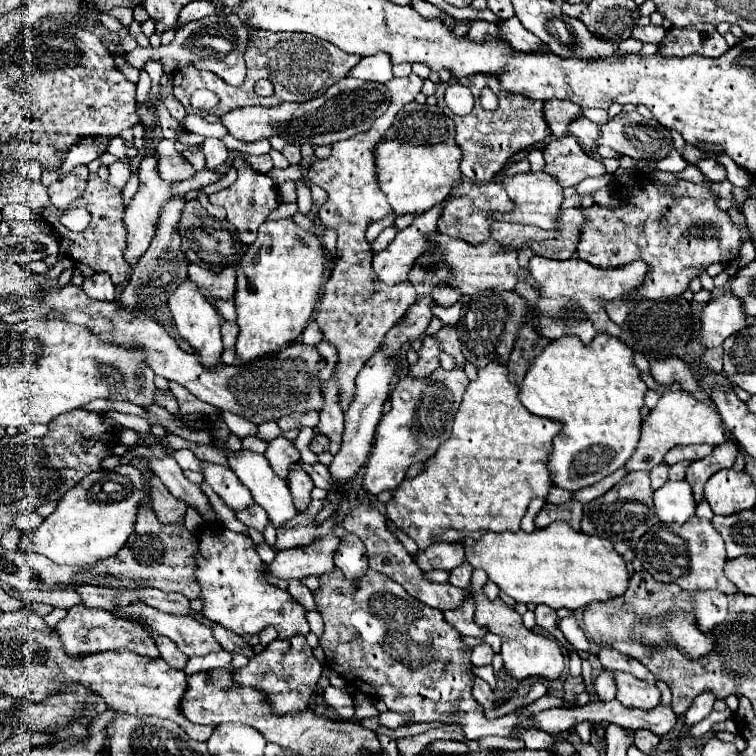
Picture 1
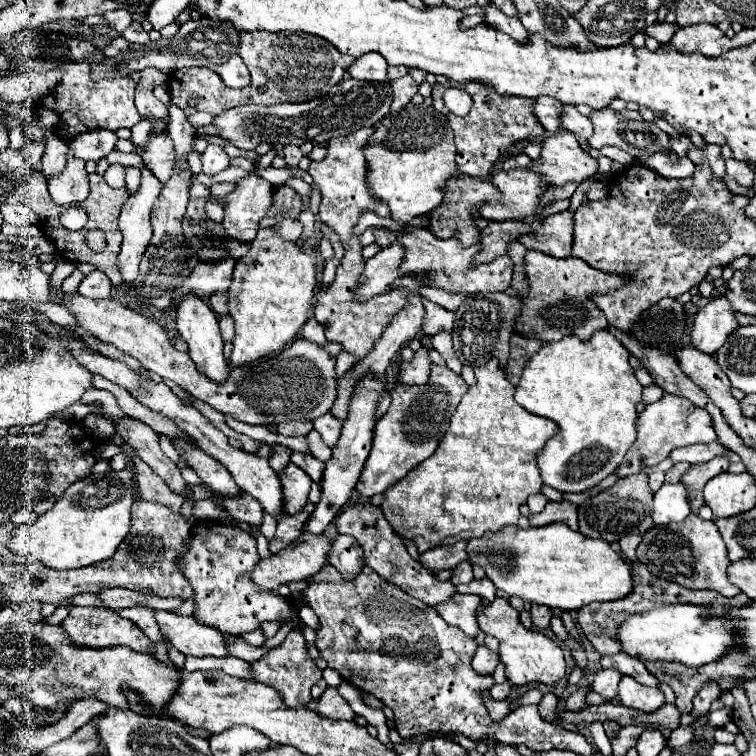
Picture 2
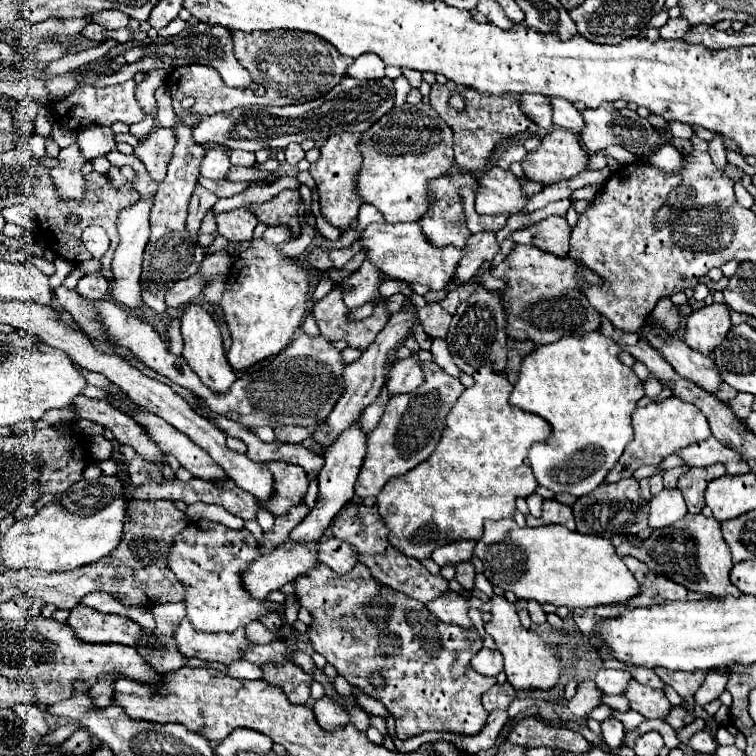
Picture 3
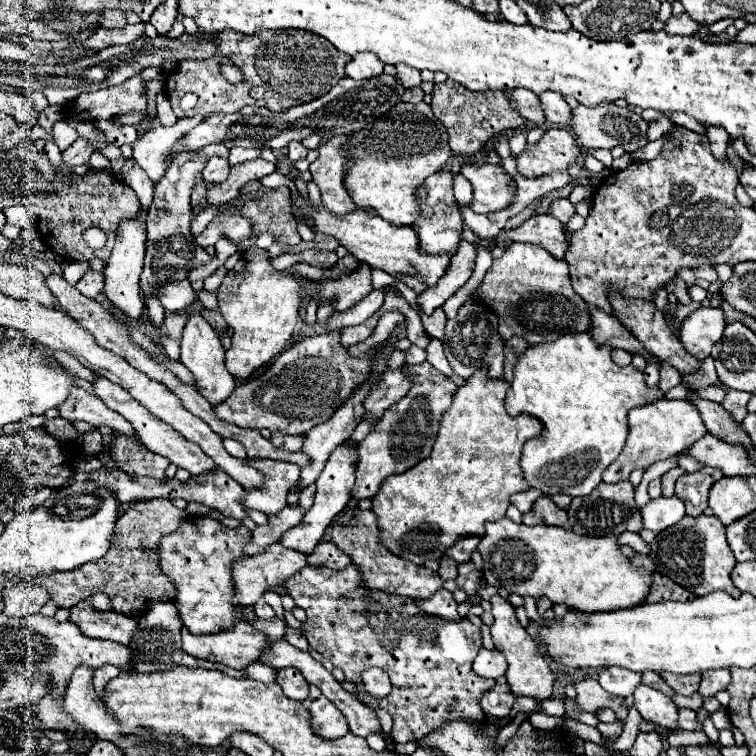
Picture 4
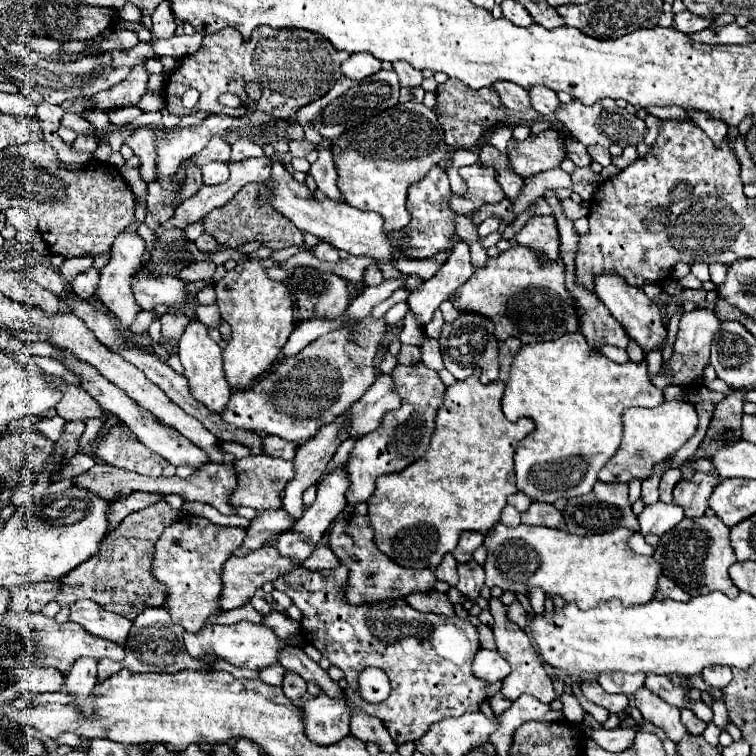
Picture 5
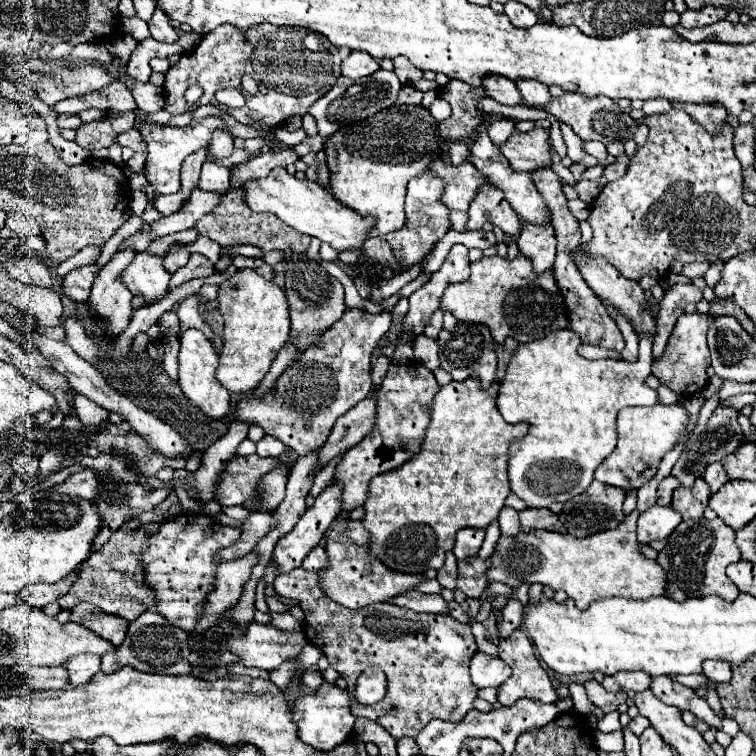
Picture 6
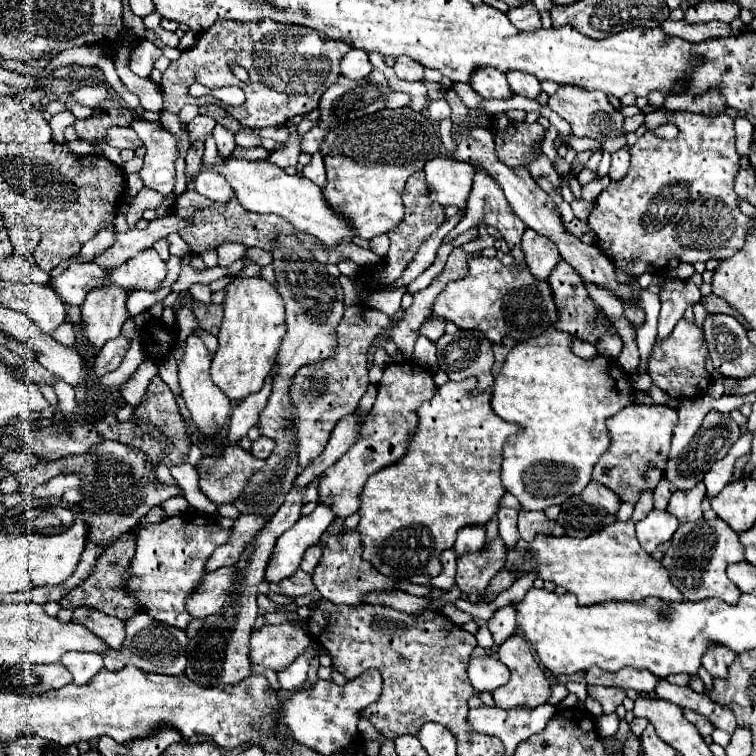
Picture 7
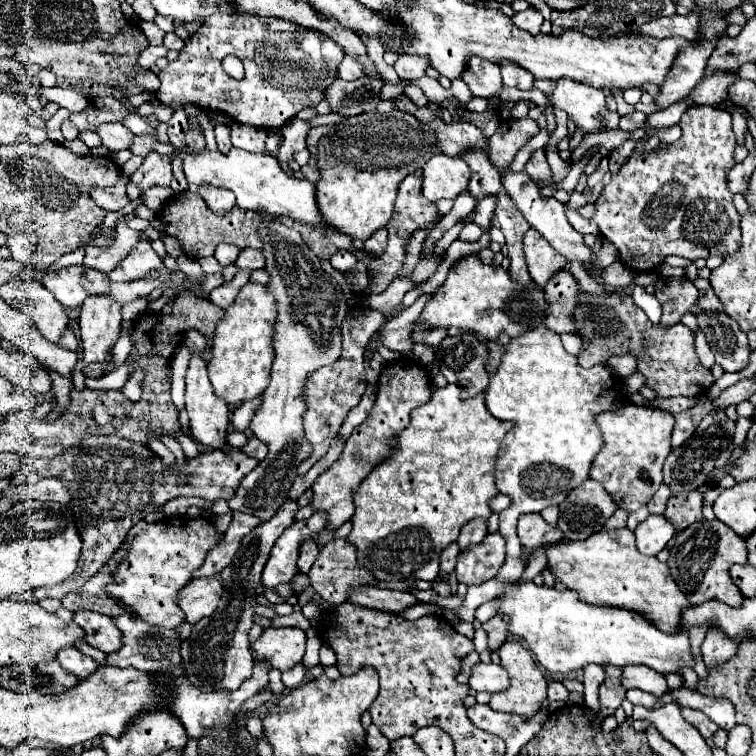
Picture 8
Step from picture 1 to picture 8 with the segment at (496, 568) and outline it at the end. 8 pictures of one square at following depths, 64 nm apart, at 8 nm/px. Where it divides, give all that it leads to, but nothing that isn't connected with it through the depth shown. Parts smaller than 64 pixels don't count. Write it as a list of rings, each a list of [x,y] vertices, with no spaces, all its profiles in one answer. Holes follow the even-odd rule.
[[[628,528],[596,532],[590,538],[576,542],[558,542],[546,548],[546,552],[552,574],[570,590],[576,590],[580,600],[596,606],[614,606],[640,612],[662,632],[676,634],[680,630],[682,610],[692,606],[684,592],[678,590],[668,566],[638,552],[634,544],[634,532]]]

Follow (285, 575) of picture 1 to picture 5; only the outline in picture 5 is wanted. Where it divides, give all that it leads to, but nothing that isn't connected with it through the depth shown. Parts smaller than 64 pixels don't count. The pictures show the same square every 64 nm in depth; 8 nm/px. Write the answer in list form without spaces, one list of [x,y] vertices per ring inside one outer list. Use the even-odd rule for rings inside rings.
[[[264,546],[264,548],[258,548],[256,552],[250,552],[248,556],[244,558],[228,558],[226,564],[224,564],[224,572],[222,572],[222,578],[224,578],[224,592],[220,594],[220,608],[226,612],[226,610],[232,610],[232,608],[240,608],[244,606],[246,602],[250,602],[250,598],[254,596],[254,592],[258,588],[262,588],[266,582],[274,582],[276,578],[288,574],[290,570],[294,570],[296,564],[290,560],[290,558],[284,558],[278,554],[278,550],[274,546]]]

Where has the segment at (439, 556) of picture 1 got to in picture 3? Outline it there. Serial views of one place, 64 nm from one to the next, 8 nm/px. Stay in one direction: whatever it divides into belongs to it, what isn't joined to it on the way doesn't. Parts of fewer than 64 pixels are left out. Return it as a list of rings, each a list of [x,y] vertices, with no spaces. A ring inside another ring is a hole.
[[[460,540],[460,542],[454,542],[454,544],[444,544],[442,548],[436,548],[432,552],[432,560],[438,566],[468,562],[472,558],[474,546],[476,546],[476,540]]]

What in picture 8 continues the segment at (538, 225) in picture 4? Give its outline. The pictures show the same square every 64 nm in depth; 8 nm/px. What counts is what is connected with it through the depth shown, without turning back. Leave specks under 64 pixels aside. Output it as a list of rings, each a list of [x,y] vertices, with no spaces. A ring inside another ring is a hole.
[[[530,228],[524,235],[524,254],[532,280],[544,288],[546,282],[560,270],[566,268],[568,260],[560,256],[548,242],[534,229]]]

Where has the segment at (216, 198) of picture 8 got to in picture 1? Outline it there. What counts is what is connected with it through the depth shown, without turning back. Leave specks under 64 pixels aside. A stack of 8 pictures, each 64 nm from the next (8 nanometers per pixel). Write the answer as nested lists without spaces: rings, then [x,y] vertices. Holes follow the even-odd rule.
[[[206,138],[202,144],[202,152],[206,156],[208,170],[216,170],[218,166],[222,166],[228,160],[228,150],[226,150],[224,142],[218,138]]]

